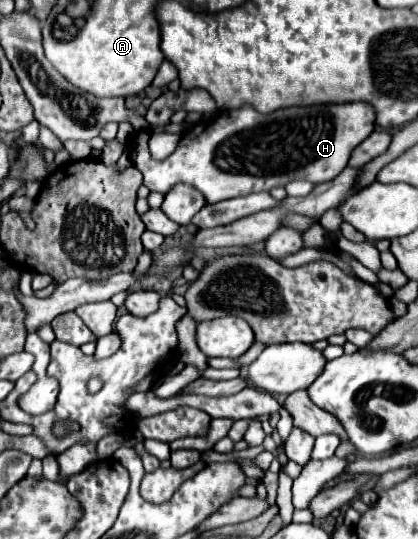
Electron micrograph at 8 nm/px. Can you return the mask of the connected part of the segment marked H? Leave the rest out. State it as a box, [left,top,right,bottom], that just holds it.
[131,102,375,204]

